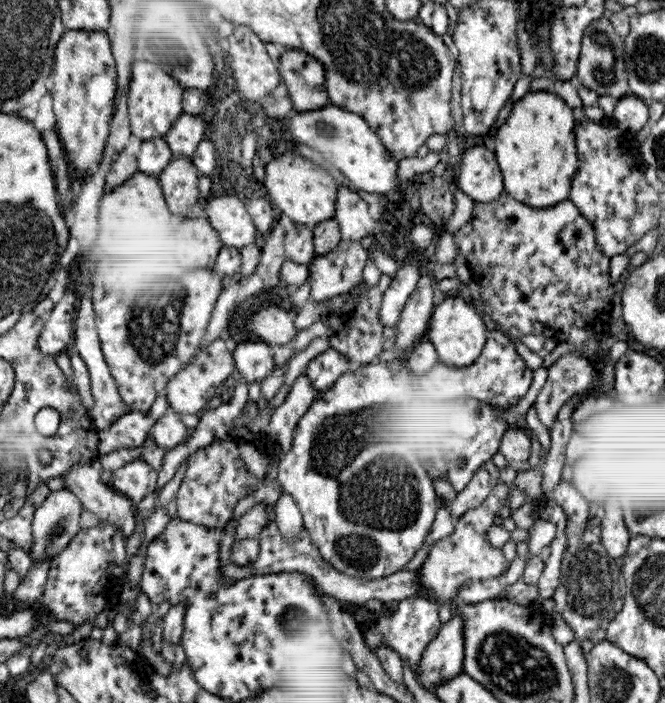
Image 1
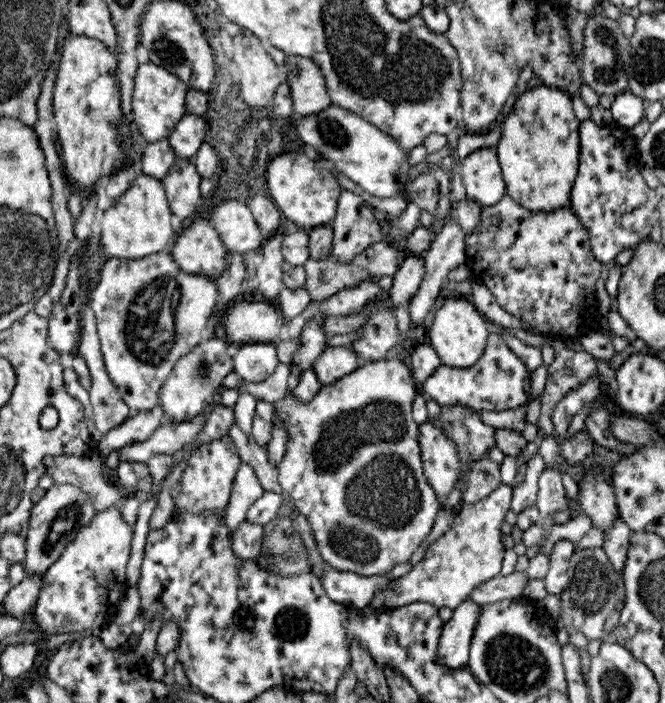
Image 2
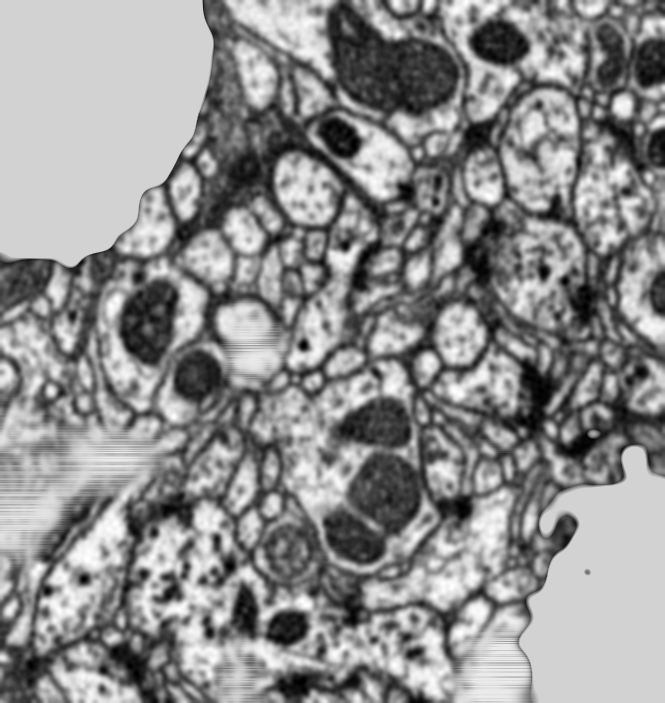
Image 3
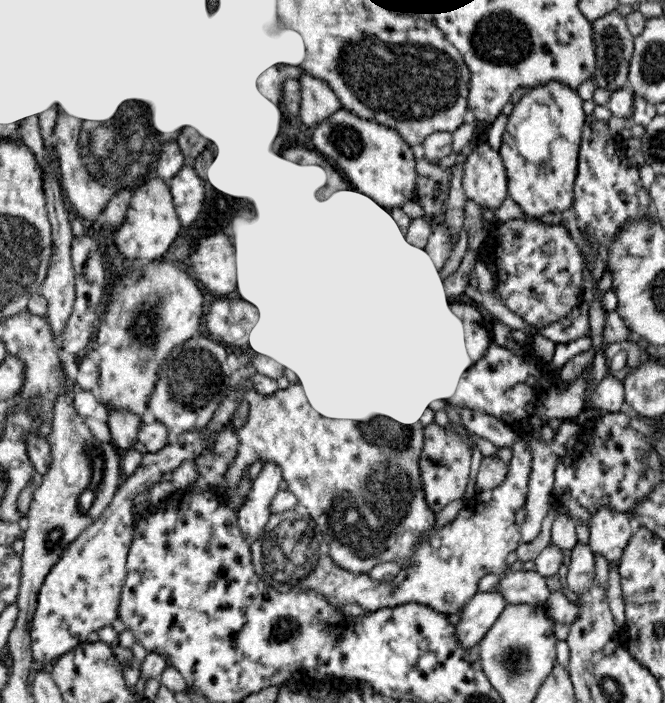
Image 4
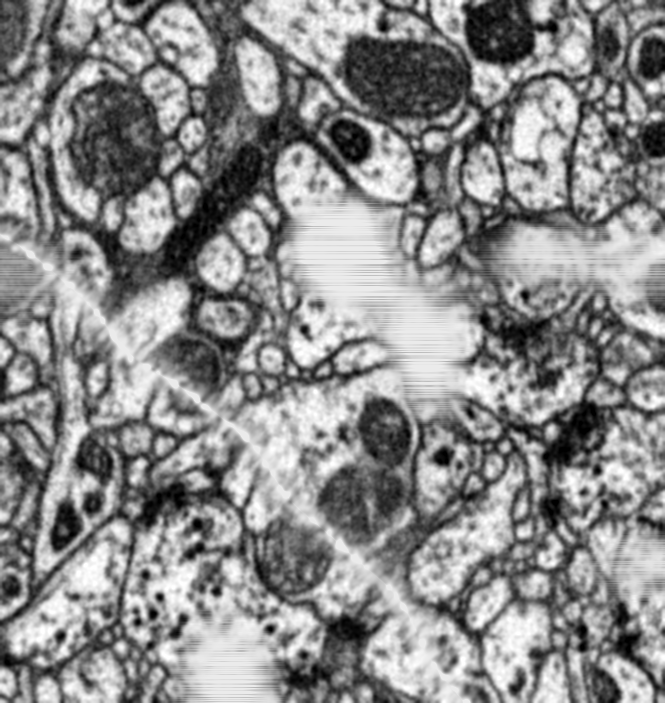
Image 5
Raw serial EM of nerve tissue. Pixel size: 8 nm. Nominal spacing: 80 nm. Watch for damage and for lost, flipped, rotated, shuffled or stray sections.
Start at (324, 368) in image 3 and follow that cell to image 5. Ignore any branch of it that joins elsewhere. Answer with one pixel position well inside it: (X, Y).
(355, 357)

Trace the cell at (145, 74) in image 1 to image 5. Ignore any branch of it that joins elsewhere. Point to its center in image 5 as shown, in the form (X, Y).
(164, 88)

